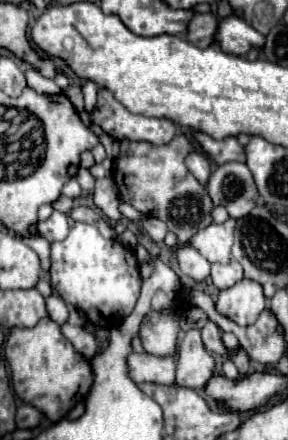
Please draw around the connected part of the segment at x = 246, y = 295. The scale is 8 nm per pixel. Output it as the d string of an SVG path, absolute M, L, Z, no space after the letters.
M250 279L238 281L234 287L220 291L216 299L216 311L238 325L252 325L262 313L266 297L262 287Z

